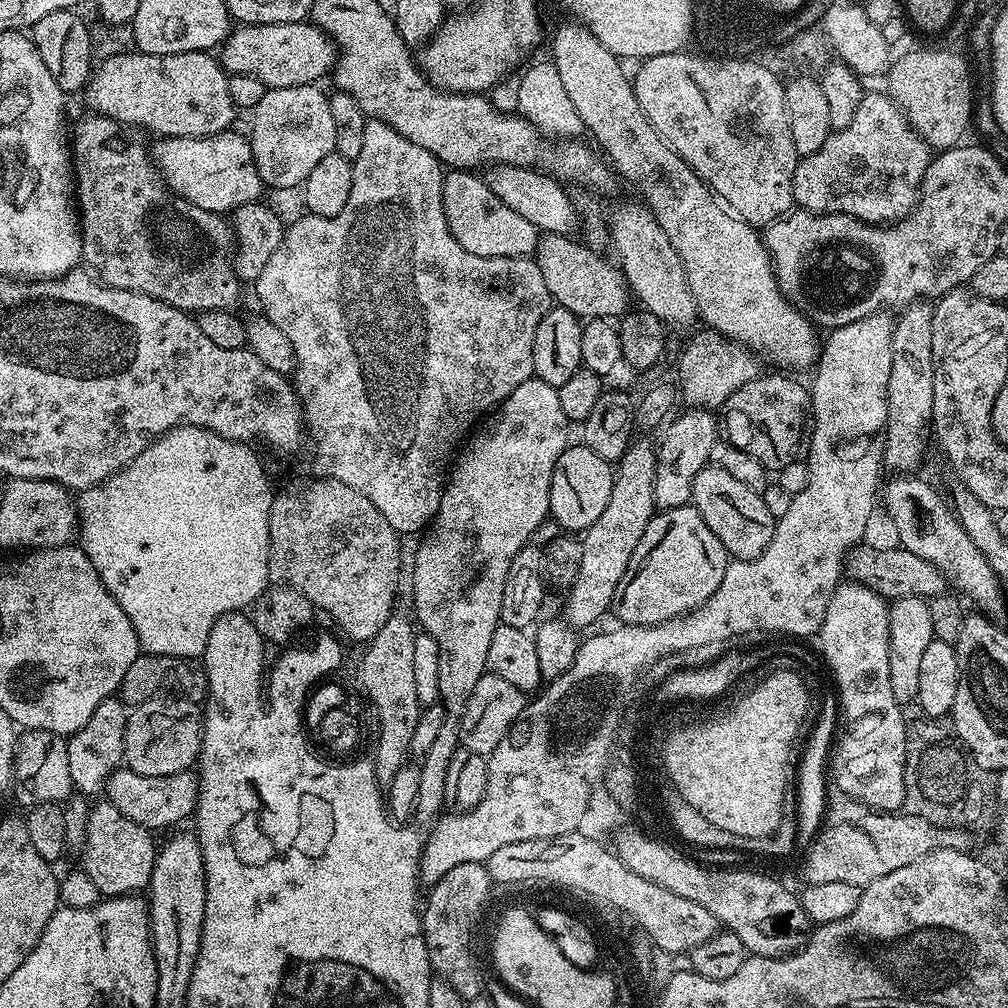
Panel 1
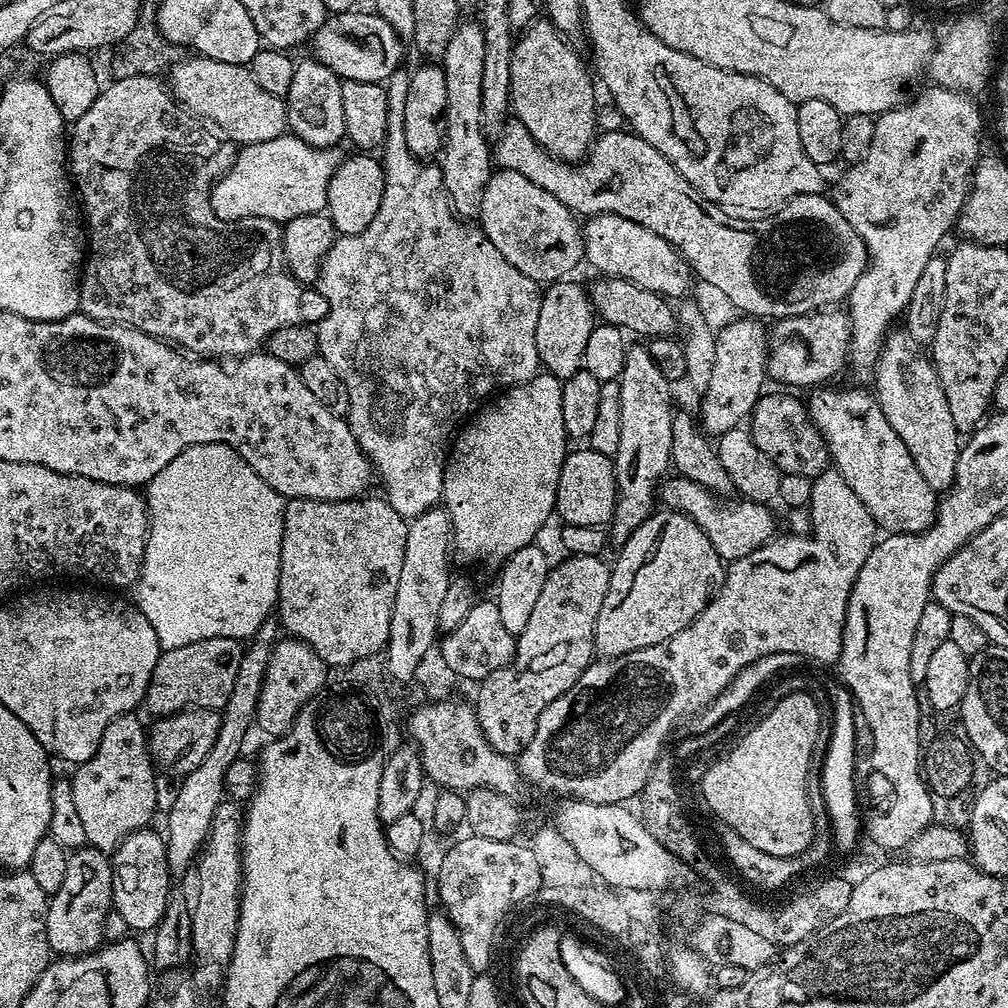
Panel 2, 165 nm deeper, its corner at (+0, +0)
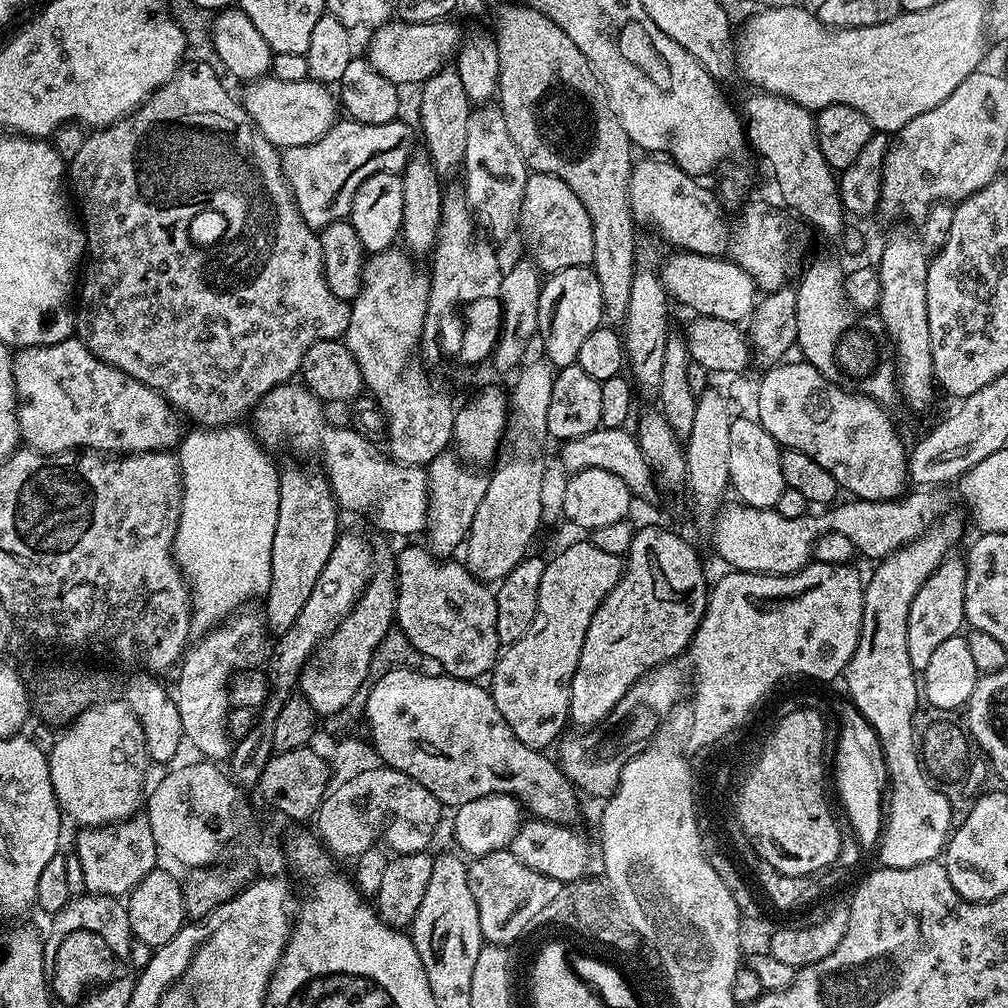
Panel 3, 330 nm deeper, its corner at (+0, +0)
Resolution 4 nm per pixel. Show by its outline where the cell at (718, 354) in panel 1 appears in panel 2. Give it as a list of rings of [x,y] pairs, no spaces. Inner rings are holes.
[[[821,310],[808,316],[785,316],[777,319],[776,336],[768,341],[767,375],[781,380],[781,385],[808,388],[823,385],[849,363],[852,346],[852,322],[844,310]]]

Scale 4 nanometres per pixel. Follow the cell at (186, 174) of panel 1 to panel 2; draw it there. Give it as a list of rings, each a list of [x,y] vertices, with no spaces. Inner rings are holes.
[[[285,134],[270,142],[245,144],[225,176],[212,185],[210,206],[219,220],[270,218],[287,222],[302,214],[324,212],[328,207],[328,187],[342,159],[339,147],[315,148],[300,138]]]

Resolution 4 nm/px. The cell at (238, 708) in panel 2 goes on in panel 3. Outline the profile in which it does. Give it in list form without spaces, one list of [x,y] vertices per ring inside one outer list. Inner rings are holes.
[[[281,467],[279,473],[278,526],[274,526],[274,550],[270,550],[270,586],[262,600],[262,619],[273,637],[290,630],[294,618],[302,614],[302,606],[306,606],[306,598],[310,598],[310,590],[314,590],[314,582],[318,582],[338,535],[338,505],[323,471]]]

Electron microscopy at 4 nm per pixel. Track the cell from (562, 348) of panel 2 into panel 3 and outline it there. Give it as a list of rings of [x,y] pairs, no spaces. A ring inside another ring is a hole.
[[[591,267],[567,268],[561,272],[554,272],[541,283],[538,298],[538,340],[539,343],[544,343],[543,355],[549,364],[557,369],[576,363],[578,350],[585,344],[588,335],[594,334],[594,330],[598,330],[605,320],[602,286],[598,286],[598,278]]]

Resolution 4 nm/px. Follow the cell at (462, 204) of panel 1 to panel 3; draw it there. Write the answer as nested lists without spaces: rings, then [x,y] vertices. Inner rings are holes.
[[[541,172],[529,175],[520,207],[518,236],[524,239],[529,252],[527,255],[541,273],[582,268],[592,263],[594,230],[590,226],[590,214],[586,214],[586,206],[578,202],[578,194],[574,194],[562,178]]]

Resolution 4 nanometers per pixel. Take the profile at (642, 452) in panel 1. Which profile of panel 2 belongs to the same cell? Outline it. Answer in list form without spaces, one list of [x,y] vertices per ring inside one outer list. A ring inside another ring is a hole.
[[[640,342],[633,343],[626,354],[626,362],[622,366],[622,374],[620,375],[620,393],[622,394],[622,434],[618,441],[618,454],[614,458],[616,465],[616,509],[610,521],[610,540],[613,545],[622,546],[630,538],[630,534],[634,534],[634,530],[638,530],[638,526],[642,526],[642,522],[646,522],[646,518],[652,515],[658,504],[658,489],[661,487],[662,481],[665,479],[664,471],[670,468],[672,464],[672,418],[674,415],[674,407],[672,408],[672,390],[673,385],[663,376],[660,364],[653,358],[649,349]]]

